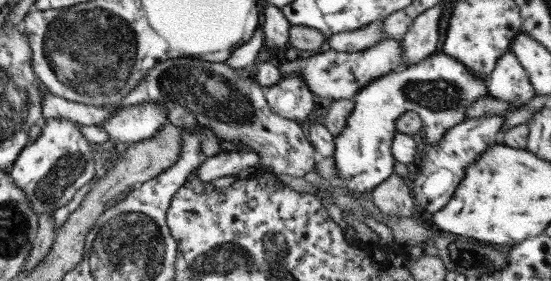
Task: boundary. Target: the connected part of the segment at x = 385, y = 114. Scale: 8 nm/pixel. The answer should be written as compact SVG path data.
M436 53L417 64L399 71L390 71L385 76L360 88L352 97L353 107L346 117L346 125L340 135L333 136L333 164L338 170L340 185L360 196L370 192L387 176L393 173L393 157L390 141L394 130L394 120L406 111L416 112L422 120L423 142L435 146L446 129L462 123L464 109L478 98L486 96L485 78L472 77L466 68L444 54Z

